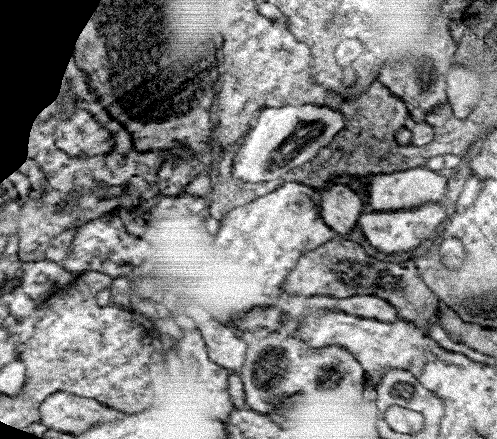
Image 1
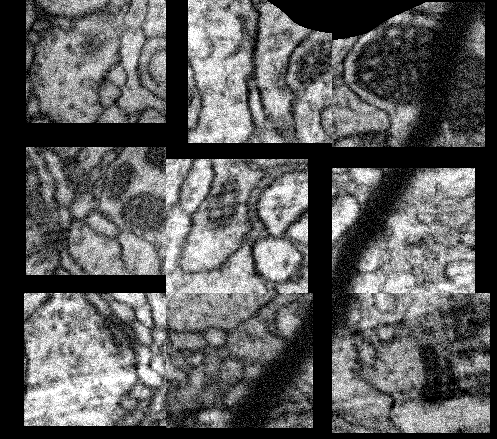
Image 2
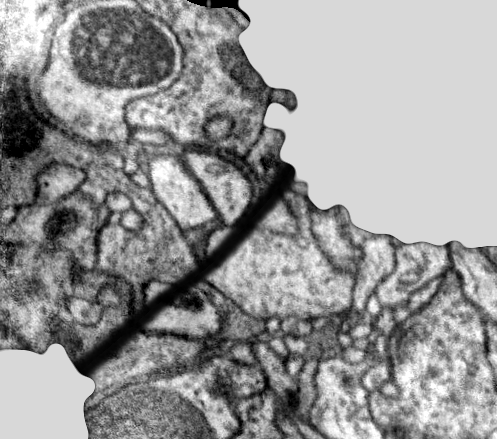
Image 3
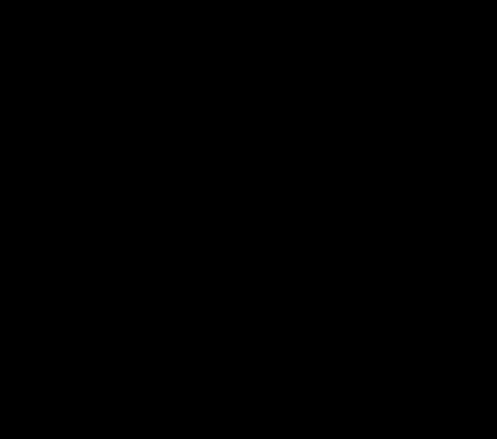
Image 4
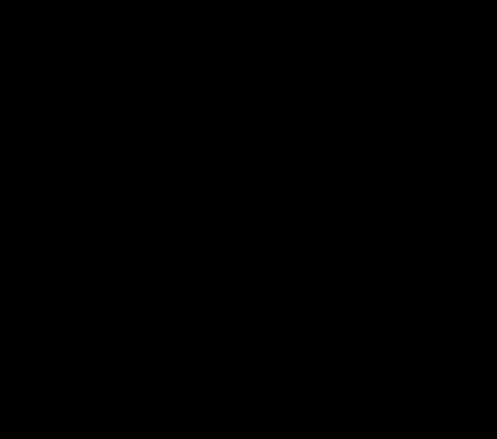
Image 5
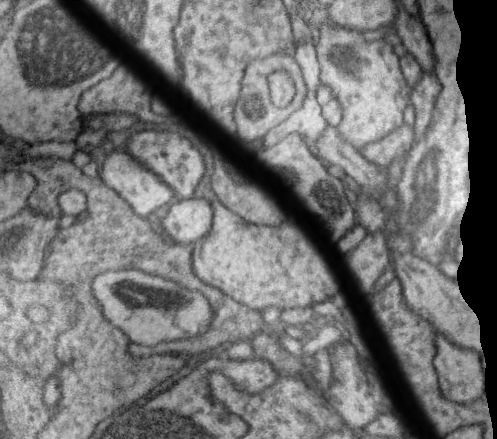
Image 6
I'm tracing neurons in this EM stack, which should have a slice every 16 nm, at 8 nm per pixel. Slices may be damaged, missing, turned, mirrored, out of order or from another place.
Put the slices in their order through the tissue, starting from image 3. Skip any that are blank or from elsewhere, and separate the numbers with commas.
3, 1, 6, 2

